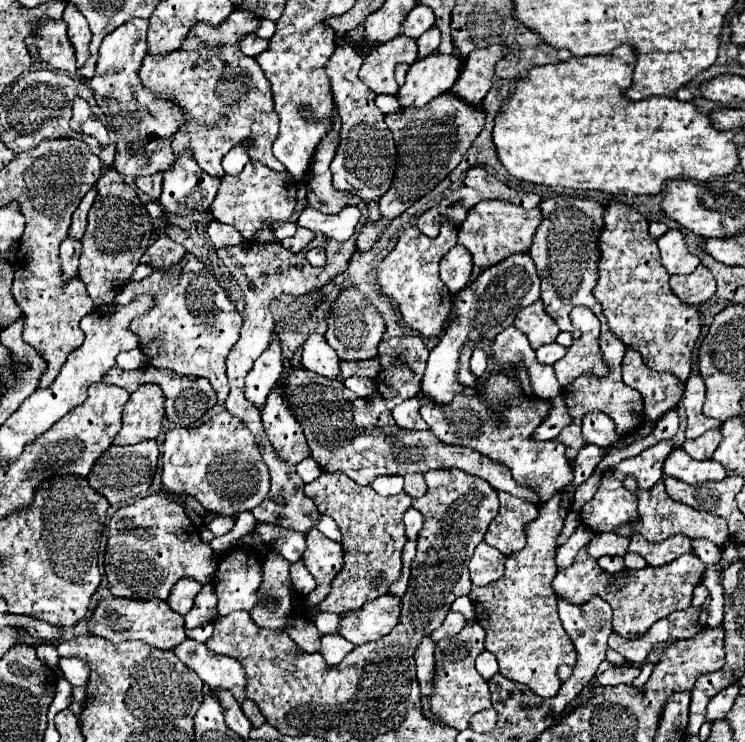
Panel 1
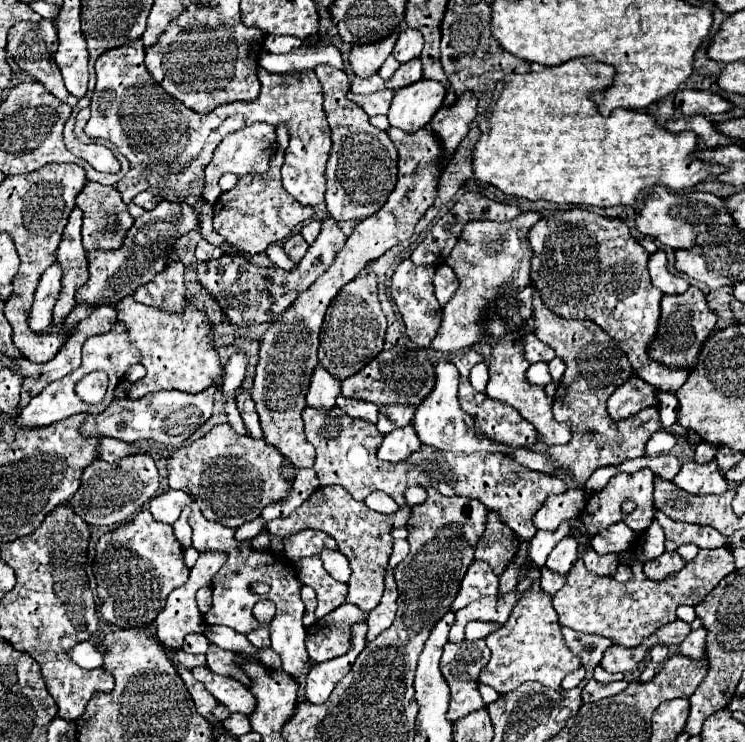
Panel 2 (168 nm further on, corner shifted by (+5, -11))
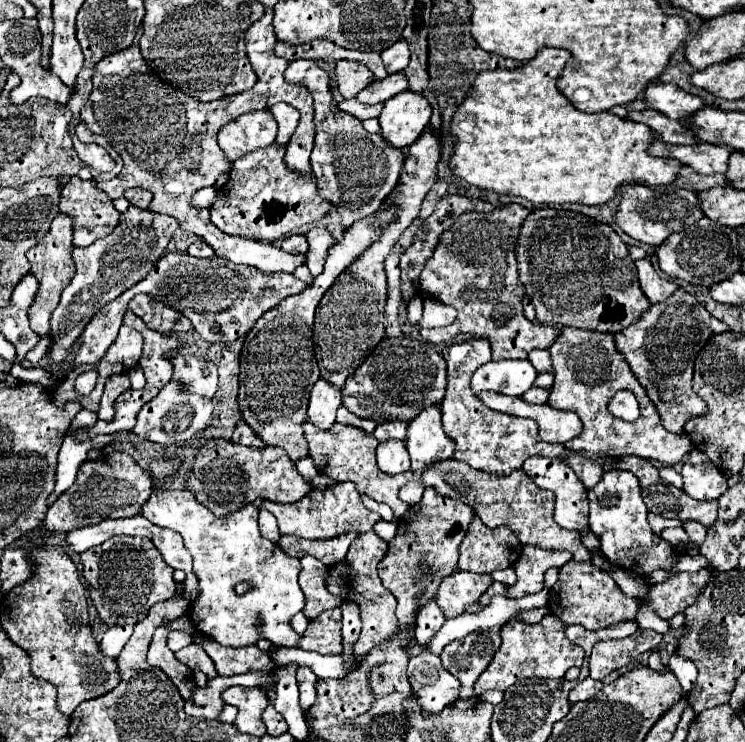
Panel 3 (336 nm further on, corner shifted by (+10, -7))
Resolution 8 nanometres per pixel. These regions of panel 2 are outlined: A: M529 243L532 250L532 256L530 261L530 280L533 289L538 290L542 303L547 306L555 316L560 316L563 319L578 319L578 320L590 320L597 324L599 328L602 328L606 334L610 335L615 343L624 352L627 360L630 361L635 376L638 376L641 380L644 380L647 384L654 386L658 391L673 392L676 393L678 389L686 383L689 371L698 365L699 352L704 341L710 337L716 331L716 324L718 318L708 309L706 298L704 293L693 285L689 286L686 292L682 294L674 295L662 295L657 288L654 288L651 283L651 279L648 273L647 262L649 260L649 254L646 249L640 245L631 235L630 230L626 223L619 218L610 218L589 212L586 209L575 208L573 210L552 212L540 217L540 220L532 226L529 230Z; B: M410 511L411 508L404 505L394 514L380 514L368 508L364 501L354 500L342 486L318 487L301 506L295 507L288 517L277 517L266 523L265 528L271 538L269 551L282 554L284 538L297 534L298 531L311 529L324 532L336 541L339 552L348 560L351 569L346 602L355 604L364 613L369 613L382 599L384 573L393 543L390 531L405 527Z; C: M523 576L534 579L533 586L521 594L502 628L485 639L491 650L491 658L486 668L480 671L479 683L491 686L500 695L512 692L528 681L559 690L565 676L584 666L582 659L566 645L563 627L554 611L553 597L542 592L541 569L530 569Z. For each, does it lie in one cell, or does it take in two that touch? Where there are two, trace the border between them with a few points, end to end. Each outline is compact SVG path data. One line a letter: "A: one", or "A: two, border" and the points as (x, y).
A: two, border (662, 295), (657, 330), (646, 352), (651, 359), (668, 368), (685, 368), (688, 371)
B: one
C: one

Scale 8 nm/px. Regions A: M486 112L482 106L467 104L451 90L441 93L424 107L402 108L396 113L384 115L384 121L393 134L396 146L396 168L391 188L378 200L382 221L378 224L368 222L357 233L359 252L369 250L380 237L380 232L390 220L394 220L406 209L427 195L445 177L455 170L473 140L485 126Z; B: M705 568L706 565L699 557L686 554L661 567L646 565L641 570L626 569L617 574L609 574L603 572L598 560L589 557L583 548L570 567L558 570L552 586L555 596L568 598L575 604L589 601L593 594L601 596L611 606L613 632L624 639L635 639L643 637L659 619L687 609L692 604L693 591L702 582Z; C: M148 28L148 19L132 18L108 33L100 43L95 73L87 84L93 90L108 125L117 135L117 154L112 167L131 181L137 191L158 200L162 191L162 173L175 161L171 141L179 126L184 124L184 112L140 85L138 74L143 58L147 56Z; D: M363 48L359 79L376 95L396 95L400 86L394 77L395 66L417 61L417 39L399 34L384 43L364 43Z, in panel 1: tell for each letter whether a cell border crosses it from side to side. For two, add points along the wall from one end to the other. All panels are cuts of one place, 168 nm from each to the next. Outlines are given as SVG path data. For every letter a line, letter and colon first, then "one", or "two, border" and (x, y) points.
A: one
B: one
C: two, border (161, 173), (155, 172), (148, 175), (139, 175), (132, 182)
D: one

